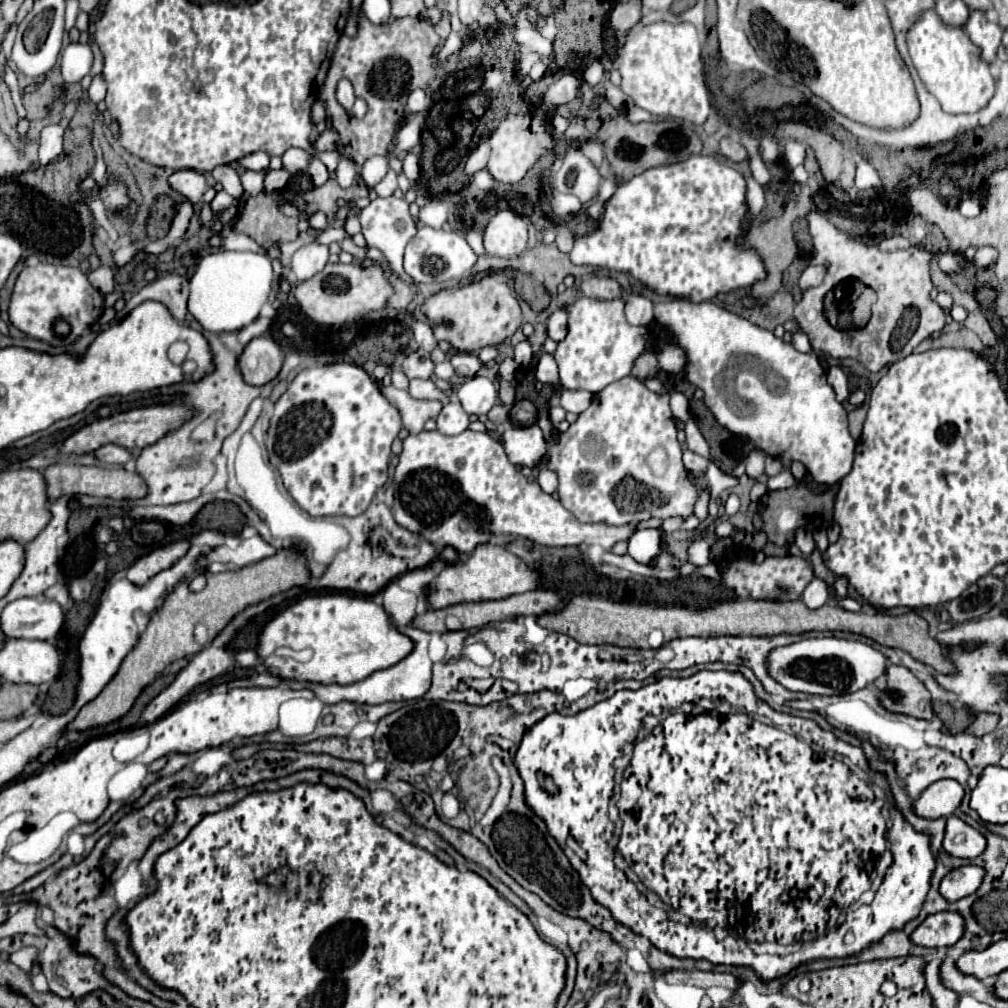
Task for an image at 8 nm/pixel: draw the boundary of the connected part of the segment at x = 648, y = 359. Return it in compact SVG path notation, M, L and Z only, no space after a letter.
M646 349L634 363L632 367L632 375L638 379L646 379L646 377L656 377L658 375L658 361L652 349Z

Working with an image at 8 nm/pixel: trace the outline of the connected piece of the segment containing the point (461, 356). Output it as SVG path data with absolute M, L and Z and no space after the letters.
M454 353L452 367L456 369L456 375L460 375L460 377L474 377L478 373L478 369L482 367L482 363L472 353Z

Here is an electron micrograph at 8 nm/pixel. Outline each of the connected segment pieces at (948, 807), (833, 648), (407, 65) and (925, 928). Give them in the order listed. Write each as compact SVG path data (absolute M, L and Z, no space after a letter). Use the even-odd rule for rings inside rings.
M942 779L932 783L918 801L914 801L914 811L924 819L940 819L952 815L964 797L964 787L958 781Z
M814 637L778 647L768 657L770 675L790 691L814 693L814 695L844 695L864 689L886 673L888 659L862 641L838 639L838 637Z
M358 9L352 11L358 19L358 33L354 39L342 35L330 61L328 75L322 85L320 99L326 105L330 127L340 133L338 151L362 165L374 155L390 155L394 133L406 115L406 99L410 89L430 89L436 81L434 53L440 45L440 37L424 17L402 17L384 25L374 25ZM346 77L354 85L356 97L368 103L364 119L356 119L344 113L344 107L336 101L336 83Z
M942 911L924 919L912 933L912 941L922 947L952 947L964 935L964 917L954 911Z

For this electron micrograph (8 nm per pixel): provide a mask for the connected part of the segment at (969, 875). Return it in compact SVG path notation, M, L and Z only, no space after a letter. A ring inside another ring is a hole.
M978 865L958 867L942 879L940 893L946 901L952 903L976 893L976 889L980 887L980 881L984 881L984 869L980 869Z

